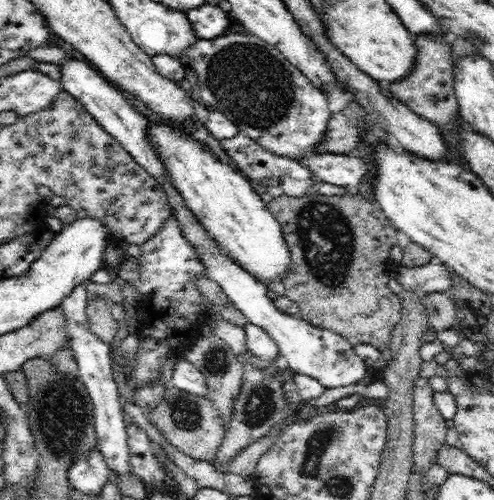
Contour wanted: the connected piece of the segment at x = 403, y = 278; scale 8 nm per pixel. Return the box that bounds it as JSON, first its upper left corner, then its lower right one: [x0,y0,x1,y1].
[397,256,453,294]

